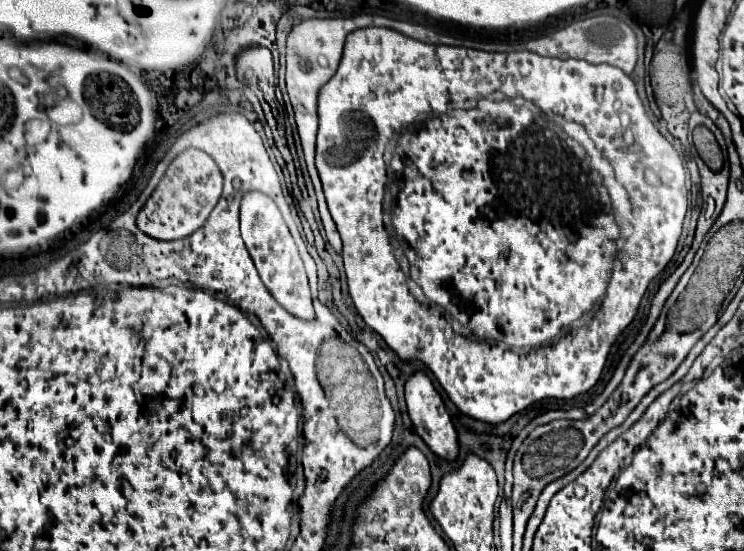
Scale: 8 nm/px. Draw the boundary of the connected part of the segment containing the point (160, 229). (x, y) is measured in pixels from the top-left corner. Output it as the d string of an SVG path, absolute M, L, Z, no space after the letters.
M196 148L184 150L166 170L152 198L138 214L138 228L158 240L186 238L204 225L222 192L222 174L216 162Z

